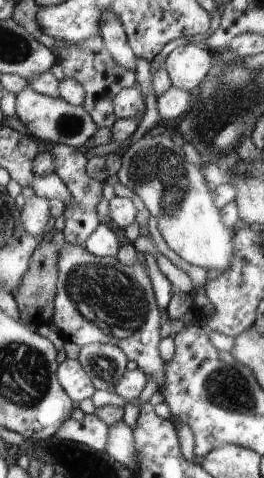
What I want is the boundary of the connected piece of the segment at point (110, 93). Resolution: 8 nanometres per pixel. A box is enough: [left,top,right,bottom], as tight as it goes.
[52,36,139,129]

